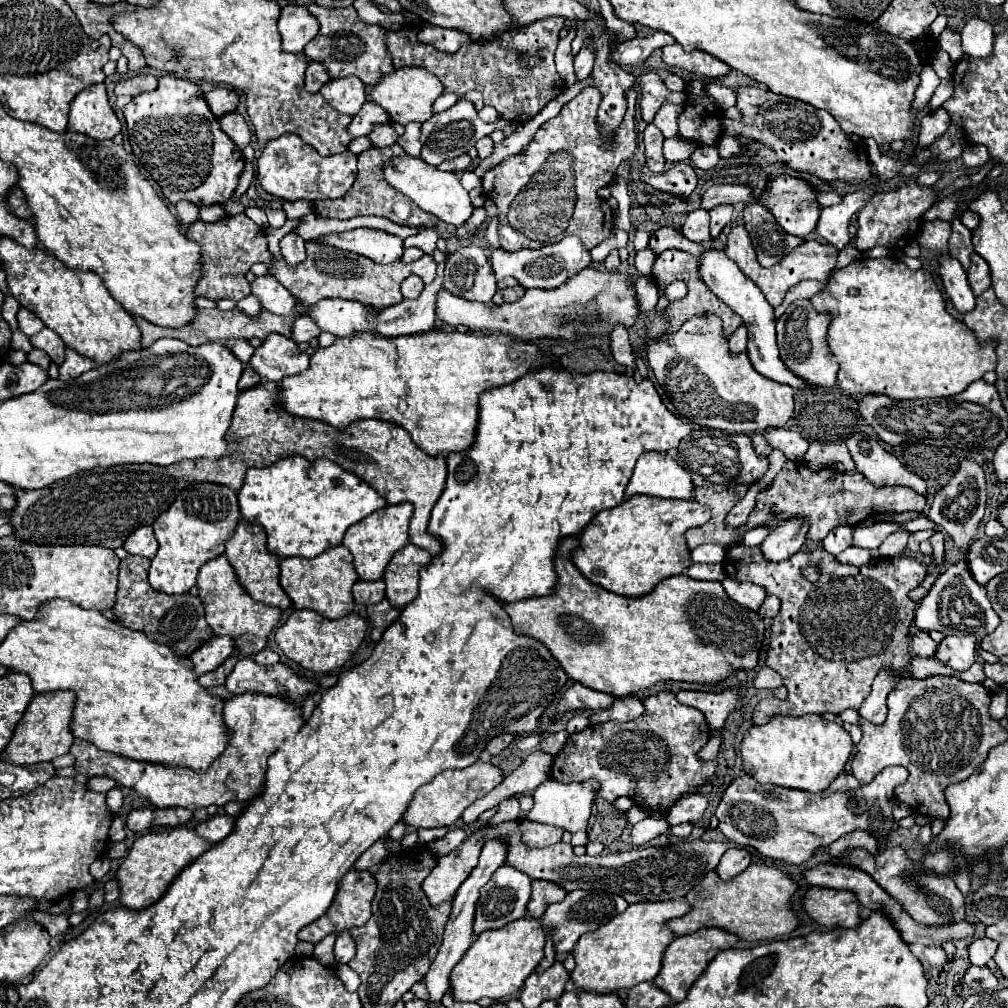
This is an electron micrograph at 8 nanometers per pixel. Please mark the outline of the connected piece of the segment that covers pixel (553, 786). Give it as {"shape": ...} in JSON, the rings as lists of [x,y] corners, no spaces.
{"shape":[[[553,778],[545,780],[535,792],[533,792],[533,808],[529,810],[527,818],[533,822],[541,822],[541,824],[551,824],[551,826],[559,826],[563,830],[569,830],[572,834],[571,844],[573,847],[586,846],[589,842],[589,830],[587,830],[587,820],[591,816],[591,802],[597,798],[597,790],[599,784],[597,782],[571,782],[571,784],[563,784],[557,782]]]}

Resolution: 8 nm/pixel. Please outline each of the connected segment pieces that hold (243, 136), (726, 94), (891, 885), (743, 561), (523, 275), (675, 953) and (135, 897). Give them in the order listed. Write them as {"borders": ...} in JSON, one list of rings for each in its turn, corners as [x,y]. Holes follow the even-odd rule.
{"borders":[[[[231,112],[231,114],[221,116],[219,124],[221,124],[221,130],[235,142],[235,146],[239,150],[243,150],[243,148],[249,146],[253,132],[251,132],[251,128],[247,126],[245,118],[239,112]]],[[[713,80],[705,82],[703,88],[707,90],[707,96],[713,98],[713,102],[715,102],[721,110],[727,110],[727,108],[735,106],[735,90],[725,88],[725,86],[721,86],[721,84],[713,82]]],[[[887,848],[887,850],[881,850],[877,856],[871,856],[863,850],[849,850],[849,854],[845,858],[841,858],[839,862],[847,864],[847,866],[857,866],[863,872],[871,874],[875,878],[875,882],[885,892],[889,892],[889,896],[893,896],[897,902],[901,902],[901,906],[905,906],[905,912],[909,912],[915,922],[921,922],[925,926],[941,926],[941,924],[959,922],[965,918],[965,896],[959,892],[953,878],[933,876],[933,874],[905,876],[903,872],[909,872],[913,868],[913,864],[901,848]]],[[[737,542],[737,544],[733,544],[733,546],[729,548],[729,552],[725,554],[725,562],[723,562],[723,564],[725,564],[725,574],[727,574],[729,578],[733,578],[733,580],[737,580],[737,582],[753,582],[753,584],[759,584],[759,586],[763,586],[763,588],[767,590],[767,594],[777,596],[777,598],[781,600],[781,610],[779,610],[779,614],[775,616],[775,620],[771,622],[771,640],[769,640],[769,650],[767,650],[767,660],[765,660],[765,662],[767,662],[767,666],[771,666],[773,670],[777,670],[777,672],[781,674],[783,684],[785,684],[785,688],[787,688],[789,694],[787,694],[787,700],[777,700],[777,698],[765,698],[765,700],[761,700],[761,702],[755,706],[755,710],[753,710],[753,724],[755,724],[755,722],[757,722],[757,724],[763,724],[763,722],[767,722],[773,714],[803,716],[803,714],[825,714],[825,712],[841,714],[841,712],[849,710],[849,708],[859,710],[859,708],[861,708],[861,702],[869,696],[869,690],[871,690],[871,684],[873,684],[875,676],[877,676],[883,668],[889,668],[891,672],[907,670],[907,666],[909,666],[909,662],[911,662],[911,654],[909,654],[909,628],[911,628],[911,624],[913,624],[915,606],[917,606],[917,604],[909,598],[909,592],[915,590],[917,586],[921,586],[923,578],[927,576],[927,566],[923,566],[921,562],[909,560],[909,558],[881,558],[877,566],[849,566],[849,564],[839,564],[839,562],[835,562],[835,558],[833,558],[829,552],[817,548],[817,550],[813,550],[813,552],[797,552],[795,556],[791,556],[791,558],[785,560],[785,562],[771,564],[771,562],[767,562],[767,560],[761,556],[759,548],[743,548],[743,546]],[[809,564],[815,564],[815,566],[819,568],[819,574],[821,574],[821,576],[819,576],[817,582],[809,582],[809,580],[805,580],[803,574],[801,574],[801,570],[803,570],[805,566],[809,566]]],[[[567,236],[557,244],[543,246],[539,250],[517,250],[517,252],[503,252],[493,250],[491,254],[491,266],[495,276],[513,276],[519,280],[523,288],[543,288],[553,290],[561,284],[565,284],[569,278],[573,278],[579,270],[587,268],[591,264],[589,252],[581,244],[577,236]]],[[[701,928],[693,934],[685,934],[685,936],[677,936],[673,938],[673,942],[667,946],[665,954],[663,954],[663,962],[661,962],[661,970],[655,976],[653,984],[661,990],[665,990],[675,1002],[685,1000],[687,990],[691,988],[691,984],[701,976],[701,972],[707,968],[709,960],[725,948],[733,948],[737,942],[737,936],[731,932],[725,932],[721,928]]],[[[185,826],[147,832],[135,838],[133,846],[127,850],[125,860],[117,868],[117,882],[121,890],[119,902],[131,910],[141,910],[141,908],[151,906],[163,896],[167,886],[173,882],[173,878],[209,848],[211,848],[211,842],[201,840],[193,830]]]]}

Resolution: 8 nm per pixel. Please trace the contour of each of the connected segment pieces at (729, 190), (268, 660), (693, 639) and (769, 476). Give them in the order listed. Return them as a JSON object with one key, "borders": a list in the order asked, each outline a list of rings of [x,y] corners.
{"borders":[[[[723,184],[723,186],[711,186],[701,196],[701,208],[711,210],[719,204],[747,204],[751,200],[751,188],[749,186],[735,186],[735,184]]],[[[265,648],[265,650],[261,650],[259,654],[255,654],[255,656],[253,656],[253,660],[255,660],[257,664],[271,666],[271,664],[277,664],[277,662],[279,662],[279,654],[277,654],[277,652],[273,652],[273,650],[269,650],[269,648]]],[[[575,536],[559,540],[557,556],[553,562],[557,582],[549,596],[527,598],[519,602],[501,602],[503,610],[511,618],[515,634],[537,638],[539,642],[543,642],[569,678],[599,692],[625,696],[647,690],[661,680],[713,684],[725,680],[733,670],[755,668],[765,632],[763,620],[757,612],[733,602],[725,594],[721,582],[701,582],[685,574],[677,574],[669,580],[659,582],[653,592],[641,598],[625,598],[597,584],[591,584],[573,566],[571,550],[577,546],[579,542]]],[[[773,450],[769,456],[769,470],[765,472],[765,476],[763,476],[763,488],[767,488],[769,486],[769,482],[775,478],[775,474],[781,470],[781,466],[785,464],[785,454],[781,454],[781,450]]]]}

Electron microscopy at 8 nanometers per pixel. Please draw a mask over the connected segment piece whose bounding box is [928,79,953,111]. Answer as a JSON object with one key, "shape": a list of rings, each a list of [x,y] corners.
{"shape":[[[942,79],[939,86],[936,88],[928,107],[934,111],[941,107],[944,102],[951,98],[953,94],[953,81],[952,79]]]}

